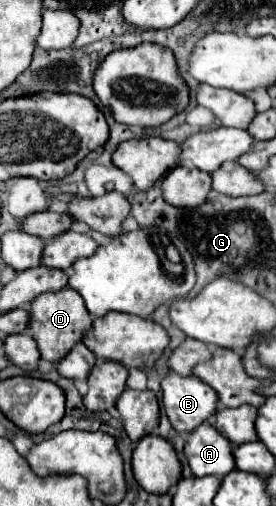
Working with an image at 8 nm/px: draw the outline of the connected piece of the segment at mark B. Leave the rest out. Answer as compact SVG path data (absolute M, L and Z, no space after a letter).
M168 373L160 385L164 393L164 411L178 433L196 429L202 421L210 419L218 407L218 395L214 389L202 383L196 375L182 377L178 373Z

